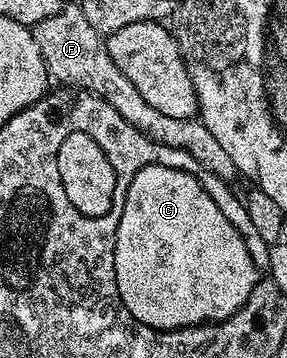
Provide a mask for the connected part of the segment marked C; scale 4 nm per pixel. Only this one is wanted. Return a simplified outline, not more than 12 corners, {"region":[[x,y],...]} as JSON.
{"region":[[184,170],[128,186],[126,311],[162,331],[227,320],[260,279]]}

